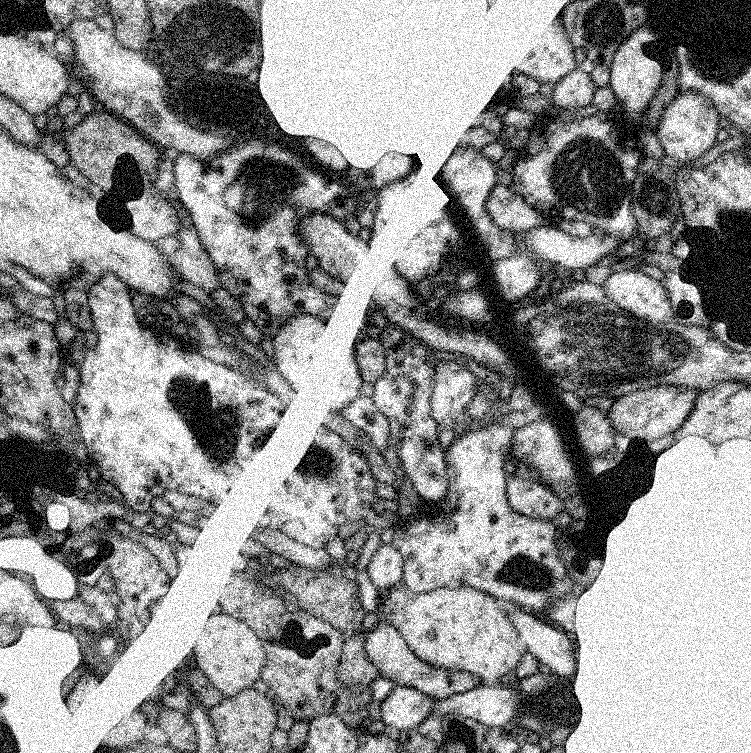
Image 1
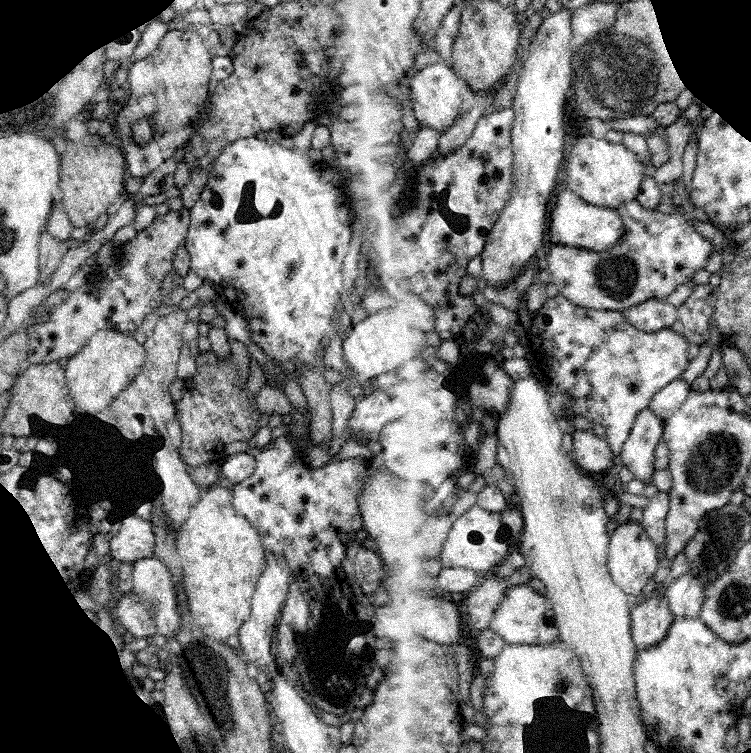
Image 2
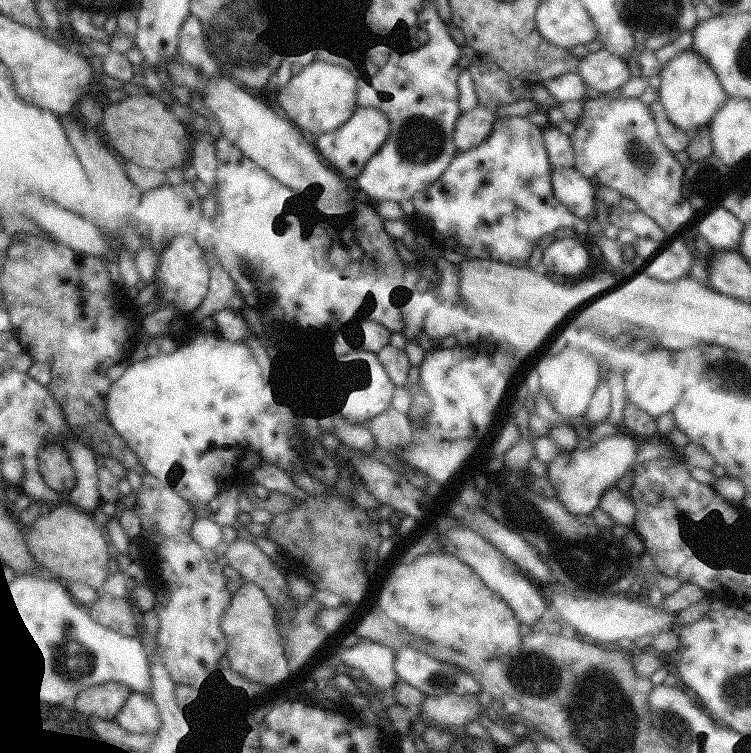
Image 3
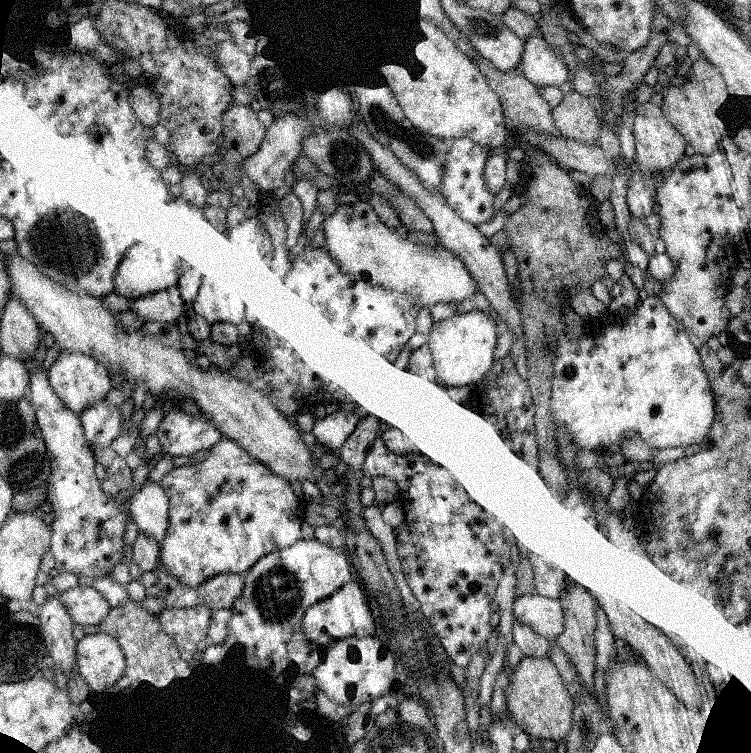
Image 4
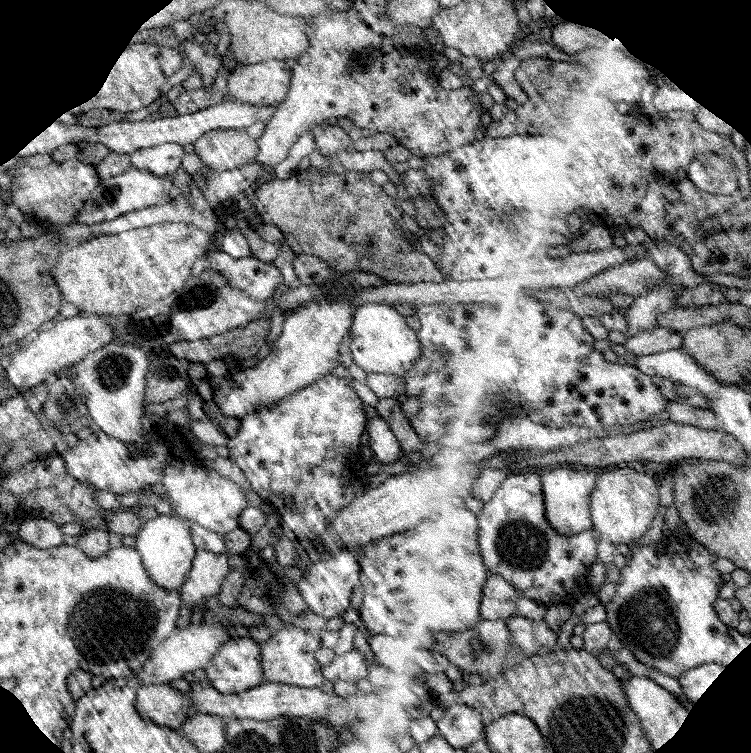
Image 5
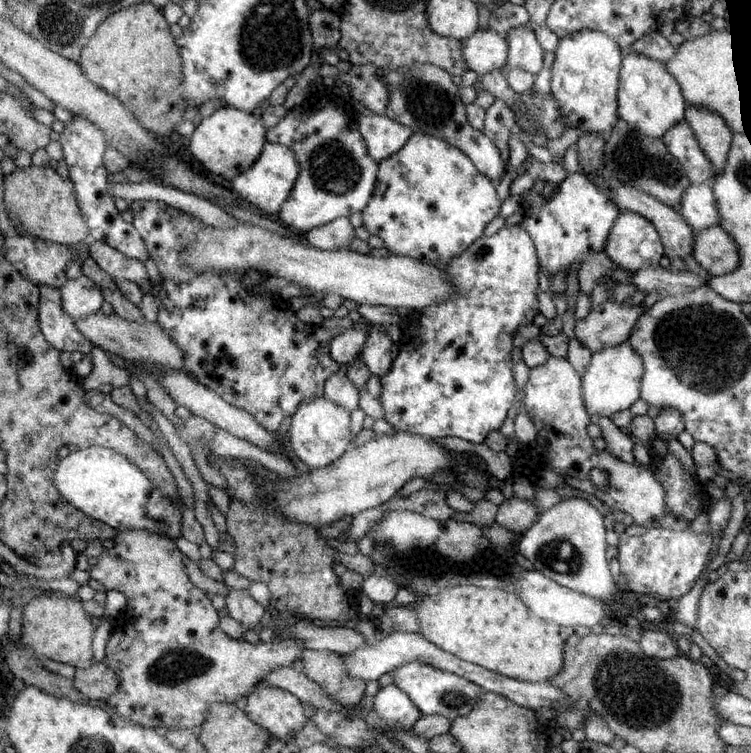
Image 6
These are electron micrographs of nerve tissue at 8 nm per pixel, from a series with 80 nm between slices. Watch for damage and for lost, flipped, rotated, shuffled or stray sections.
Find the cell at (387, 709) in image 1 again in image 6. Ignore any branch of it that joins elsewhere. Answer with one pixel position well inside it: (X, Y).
(392, 704)

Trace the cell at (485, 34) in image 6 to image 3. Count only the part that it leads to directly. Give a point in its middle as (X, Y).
(603, 71)

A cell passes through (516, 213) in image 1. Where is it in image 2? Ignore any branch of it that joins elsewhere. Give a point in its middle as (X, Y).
(666, 402)

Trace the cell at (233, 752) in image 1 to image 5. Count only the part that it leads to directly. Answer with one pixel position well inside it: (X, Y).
(257, 33)

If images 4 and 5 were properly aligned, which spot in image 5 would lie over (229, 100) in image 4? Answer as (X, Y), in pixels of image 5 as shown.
(64, 460)

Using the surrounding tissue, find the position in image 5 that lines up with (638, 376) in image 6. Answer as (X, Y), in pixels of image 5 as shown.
(149, 561)

